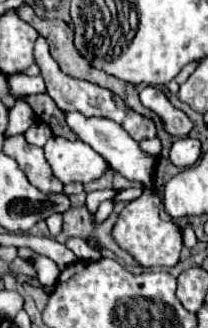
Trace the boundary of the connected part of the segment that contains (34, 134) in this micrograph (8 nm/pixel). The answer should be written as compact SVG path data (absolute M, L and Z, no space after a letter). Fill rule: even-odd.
M34 123L34 125L30 125L30 129L24 135L32 145L42 147L52 137L52 129L46 123Z

